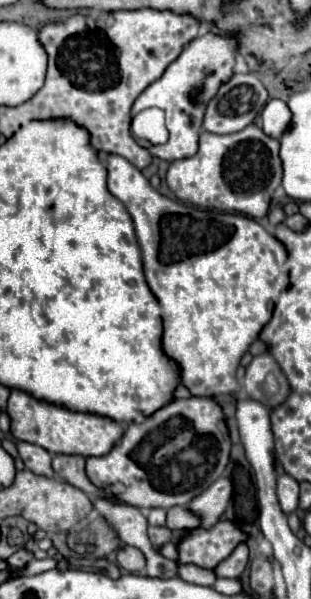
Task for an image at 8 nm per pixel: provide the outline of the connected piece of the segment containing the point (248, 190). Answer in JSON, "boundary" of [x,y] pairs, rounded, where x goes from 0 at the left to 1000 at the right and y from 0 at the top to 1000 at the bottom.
{"boundary":[[[820,205],[736,225],[653,219],[640,229],[640,252],[621,262],[556,269],[537,285],[537,309],[576,336],[775,356],[814,366],[859,359],[878,319],[904,309],[904,299],[910,282],[897,265],[897,235],[859,229]]]}

